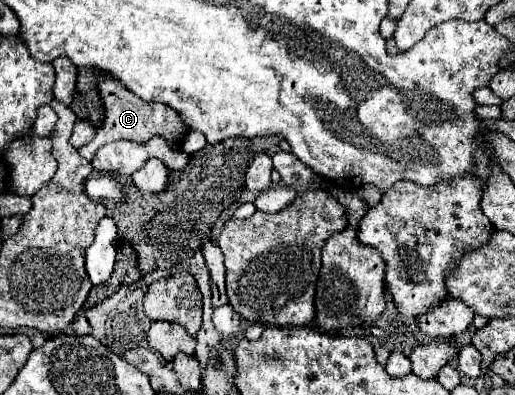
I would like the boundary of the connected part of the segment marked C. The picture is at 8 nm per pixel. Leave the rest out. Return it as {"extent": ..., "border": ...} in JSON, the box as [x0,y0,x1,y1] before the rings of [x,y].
{"extent":[79,76,187,160],"border":[[[99,76],[99,92],[101,92],[101,98],[105,102],[105,110],[107,110],[107,116],[101,124],[101,128],[97,130],[93,142],[89,142],[89,146],[81,148],[79,152],[87,158],[87,160],[93,160],[95,158],[95,152],[103,146],[103,144],[109,144],[109,142],[115,142],[115,140],[135,140],[135,142],[145,142],[149,140],[151,136],[155,134],[163,134],[167,140],[171,142],[183,142],[187,130],[185,126],[181,124],[181,118],[179,114],[165,106],[165,104],[155,104],[155,102],[145,102],[137,96],[133,96],[133,92],[129,92],[119,80],[115,78],[107,78],[107,76]]]}

